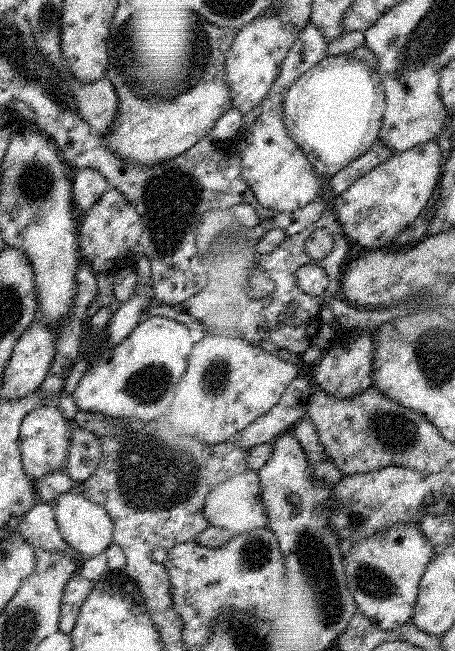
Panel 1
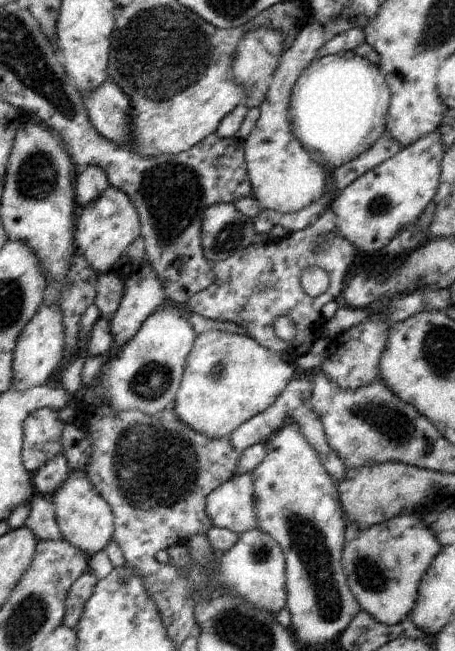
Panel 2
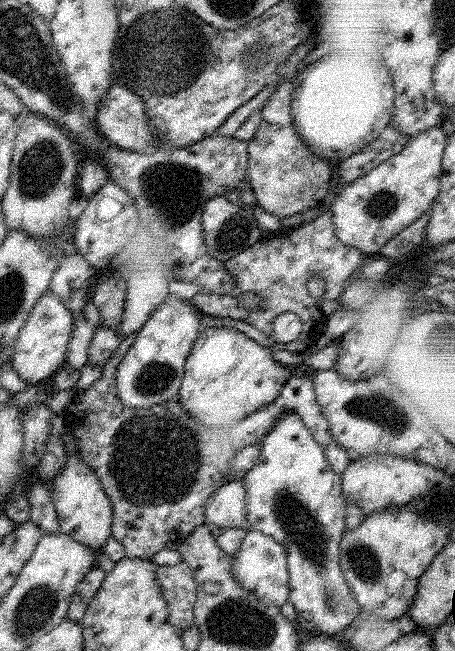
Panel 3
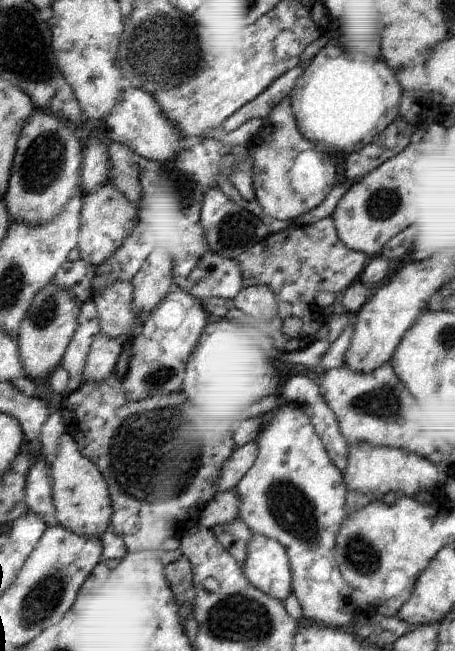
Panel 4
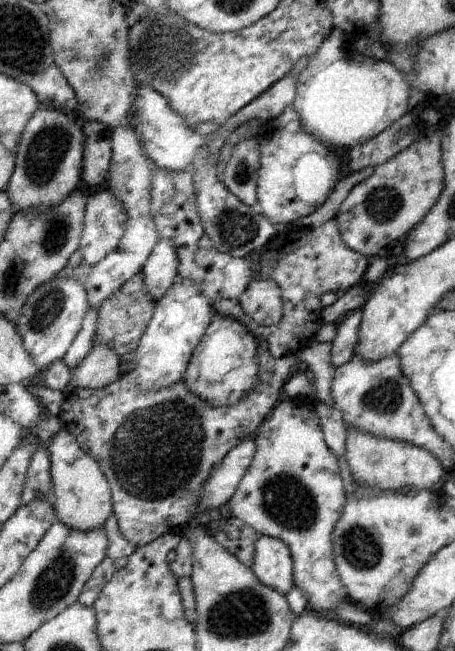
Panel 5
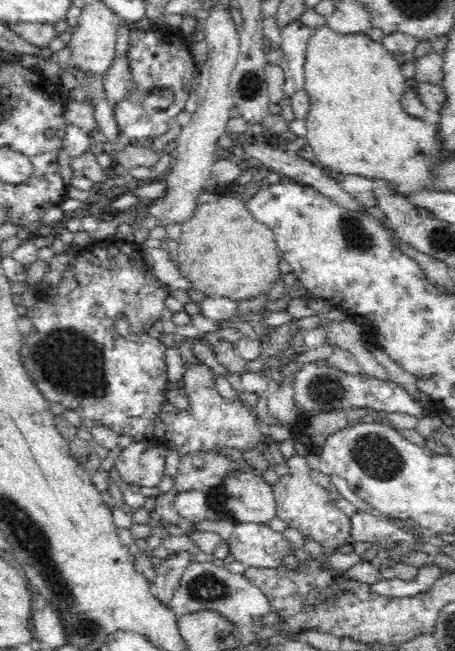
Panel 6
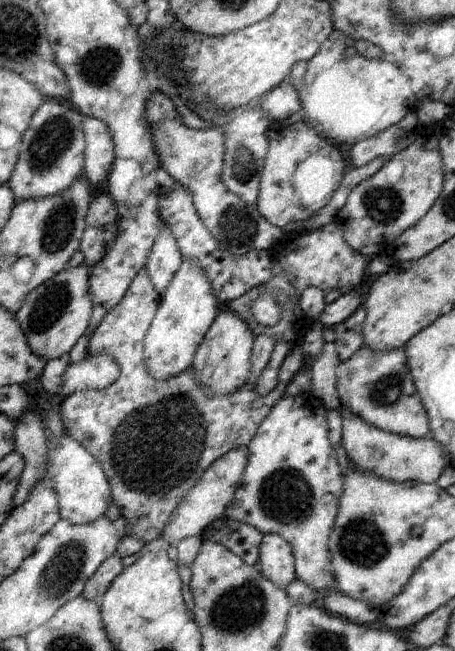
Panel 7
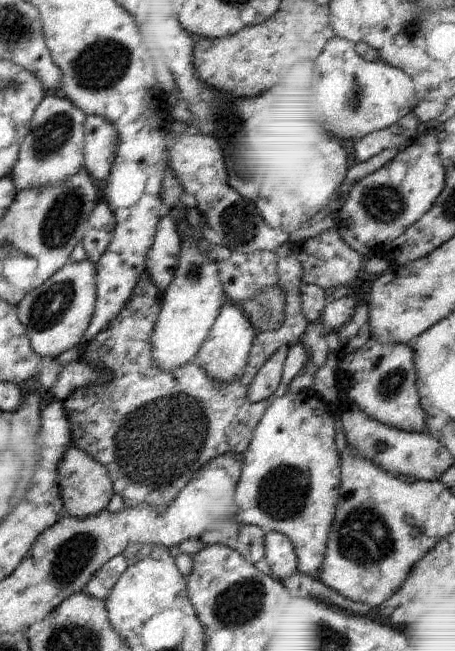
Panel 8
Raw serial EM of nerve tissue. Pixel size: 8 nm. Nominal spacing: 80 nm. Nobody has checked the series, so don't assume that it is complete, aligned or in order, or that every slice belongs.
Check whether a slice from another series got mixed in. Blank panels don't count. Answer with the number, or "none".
6

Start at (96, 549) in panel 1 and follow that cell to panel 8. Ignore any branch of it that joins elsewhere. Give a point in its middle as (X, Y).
(84, 483)

